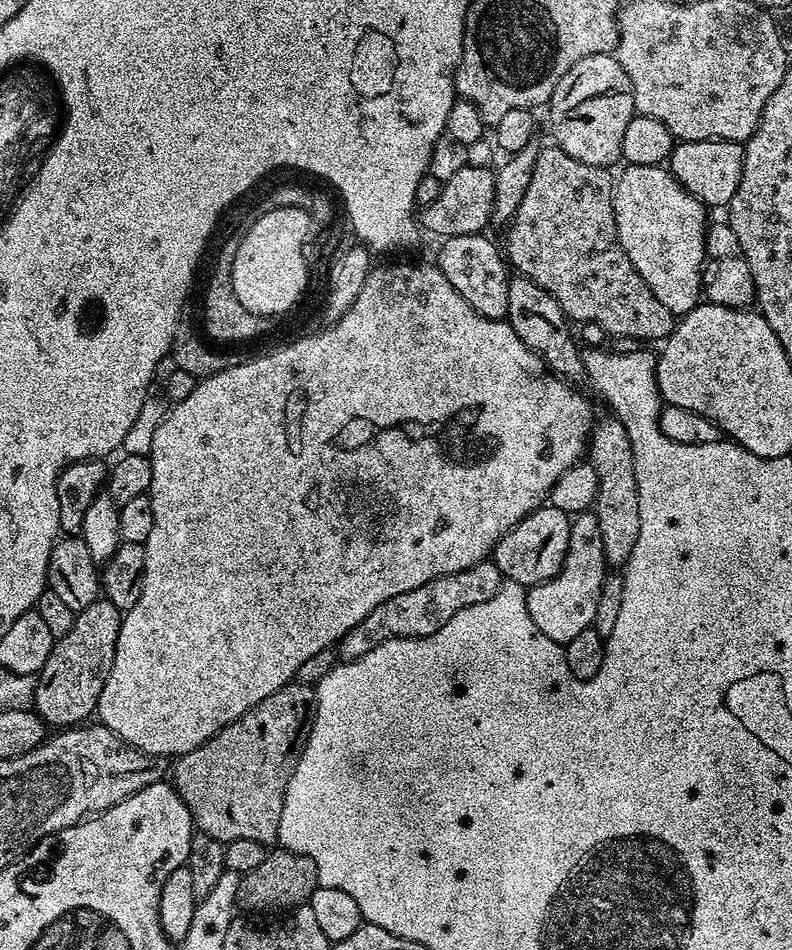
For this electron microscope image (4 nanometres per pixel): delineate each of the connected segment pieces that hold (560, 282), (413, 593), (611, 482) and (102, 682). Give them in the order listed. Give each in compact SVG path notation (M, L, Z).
M555 146L541 147L538 154L538 162L534 162L534 174L530 174L530 186L526 186L526 196L522 198L522 202L518 206L516 215L512 217L507 225L508 231L508 254L506 250L506 260L509 265L519 275L533 280L542 290L546 290L556 299L558 306L564 311L565 317L569 321L585 320L586 323L596 323L604 332L609 332L609 337L629 336L641 342L647 340L657 340L663 342L668 339L674 327L674 317L670 310L666 310L666 306L662 306L662 302L658 302L658 298L654 298L654 294L646 282L642 282L642 278L634 270L634 266L630 262L630 258L622 250L620 240L616 236L616 219L614 218L614 206L612 205L612 190L614 187L614 176L608 168L599 168L598 166L590 166L586 162L578 162L574 158L570 158L570 154L566 154L561 148Z
M481 562L470 566L461 572L446 574L418 586L418 590L406 590L406 594L398 594L390 598L381 608L370 610L358 626L354 626L350 631L338 641L338 656L341 661L356 660L362 654L374 650L382 639L380 624L385 628L389 637L398 636L433 636L454 614L458 614L463 608L474 606L478 602L486 602L494 598L500 590L502 577L495 562Z
M619 426L613 428L597 427L590 437L590 463L598 478L598 490L596 491L596 503L594 511L598 518L598 530L602 530L602 550L604 559L613 569L620 570L625 567L634 550L634 542L638 542L638 486L634 478L634 458L632 447L628 441L626 430Z
M101 598L86 606L86 610L76 613L74 626L70 626L70 630L66 630L66 634L53 643L50 658L46 658L42 670L35 677L34 711L37 716L44 717L45 725L80 726L89 719L88 715L91 717L95 713L96 703L102 694L102 686L106 686L106 678L110 678L110 670L114 666L121 619L122 613L110 601Z

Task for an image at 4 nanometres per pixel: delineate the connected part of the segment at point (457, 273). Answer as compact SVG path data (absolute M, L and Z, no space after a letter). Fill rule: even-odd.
M487 235L449 236L443 241L440 253L434 257L434 263L440 272L454 286L466 302L483 316L499 320L508 315L508 282L510 268L495 246L487 240Z

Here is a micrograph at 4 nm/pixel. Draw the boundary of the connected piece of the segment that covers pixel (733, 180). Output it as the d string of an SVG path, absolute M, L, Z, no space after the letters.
M682 140L673 147L666 164L676 181L687 192L694 194L694 198L698 198L709 209L723 209L734 198L734 190L738 190L738 182L742 182L744 144L734 140Z

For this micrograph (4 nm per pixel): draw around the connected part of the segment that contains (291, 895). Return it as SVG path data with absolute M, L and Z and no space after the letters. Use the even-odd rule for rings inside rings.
M283 846L272 851L265 854L262 862L258 862L258 866L254 866L254 870L241 875L240 889L236 899L239 907L249 913L284 914L289 910L298 909L308 903L319 885L318 870L309 856L289 852ZM276 850L277 852L272 852Z

